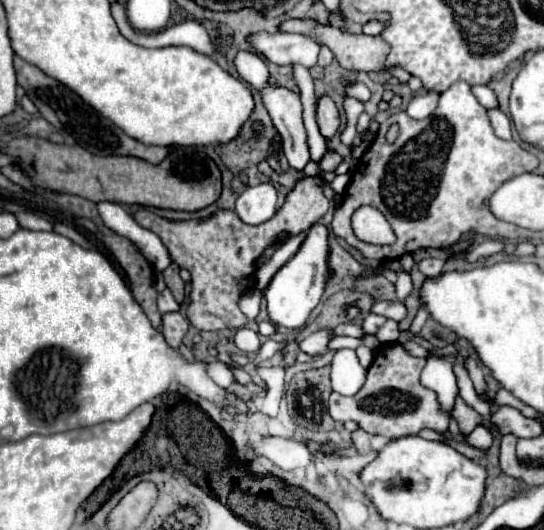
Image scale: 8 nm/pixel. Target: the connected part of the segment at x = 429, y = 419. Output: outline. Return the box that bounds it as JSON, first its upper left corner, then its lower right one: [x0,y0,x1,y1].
[329,346,481,438]

